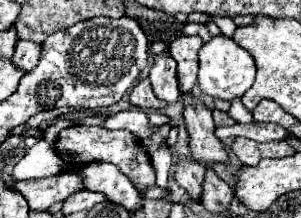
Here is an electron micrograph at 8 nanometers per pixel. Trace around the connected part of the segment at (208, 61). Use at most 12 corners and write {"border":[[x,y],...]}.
{"border":[[230,37],[200,49],[204,95],[232,101],[254,83],[256,65]]}

